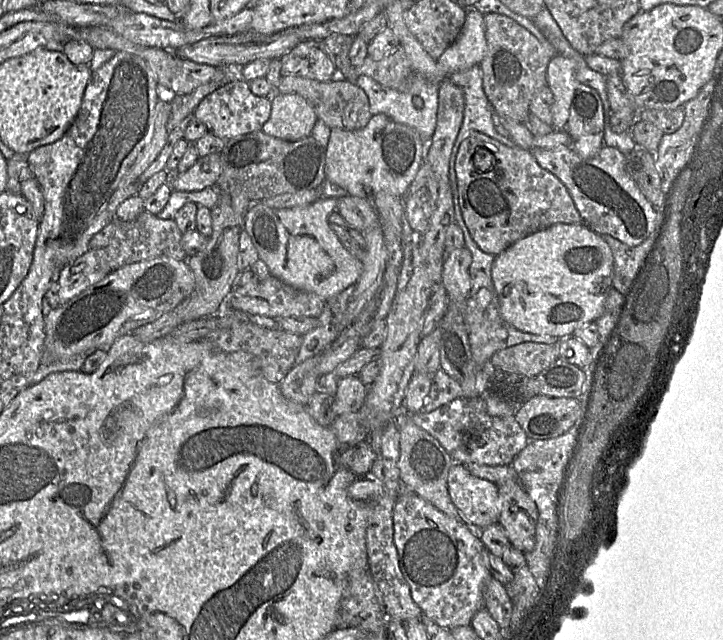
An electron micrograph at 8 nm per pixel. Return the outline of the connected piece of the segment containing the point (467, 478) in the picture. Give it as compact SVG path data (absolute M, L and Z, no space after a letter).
M454 462L447 488L455 507L473 524L485 528L499 521L498 486L472 475L465 465Z

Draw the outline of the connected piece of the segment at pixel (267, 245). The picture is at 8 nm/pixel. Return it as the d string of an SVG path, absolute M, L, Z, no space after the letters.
M320 196L310 205L282 209L252 201L242 220L242 229L251 237L259 259L267 265L271 275L324 300L355 285L363 271L363 262L343 246L331 229L328 218L336 211L337 199Z

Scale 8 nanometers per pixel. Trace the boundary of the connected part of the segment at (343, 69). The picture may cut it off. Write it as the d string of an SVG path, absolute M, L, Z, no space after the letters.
M333 34L323 40L331 59L333 60L338 74L347 80L355 82L362 74L359 67L351 64L349 52L355 40L355 36Z

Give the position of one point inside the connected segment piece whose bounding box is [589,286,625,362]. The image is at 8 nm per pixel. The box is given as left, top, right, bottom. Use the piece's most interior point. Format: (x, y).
(614, 302)

